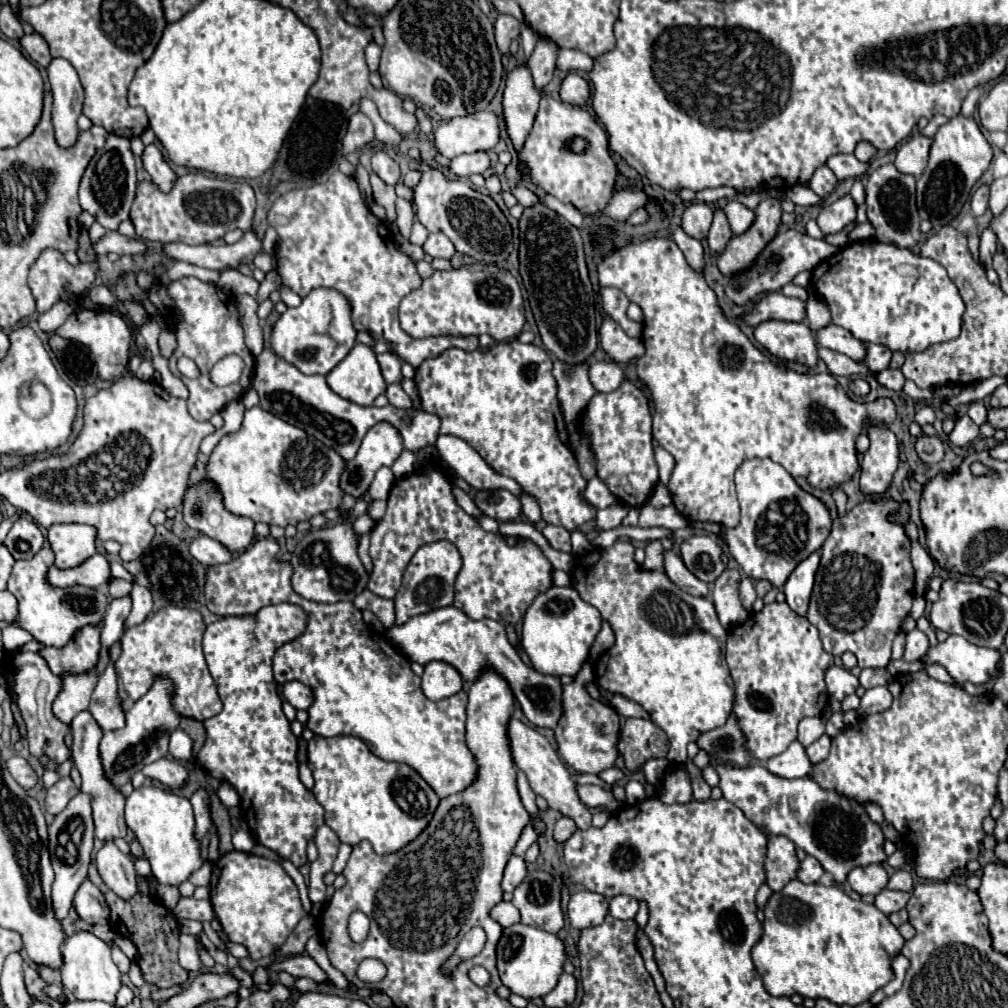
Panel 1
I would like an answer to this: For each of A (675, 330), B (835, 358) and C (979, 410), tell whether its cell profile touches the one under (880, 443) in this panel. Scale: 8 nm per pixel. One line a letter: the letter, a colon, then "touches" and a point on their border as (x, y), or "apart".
A: touches (860, 464)
B: apart
C: apart

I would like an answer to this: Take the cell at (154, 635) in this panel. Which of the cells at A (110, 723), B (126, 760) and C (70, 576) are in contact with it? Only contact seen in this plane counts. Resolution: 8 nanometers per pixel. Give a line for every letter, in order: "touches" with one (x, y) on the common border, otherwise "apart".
A: touches (115, 670)
B: touches (175, 692)
C: apart

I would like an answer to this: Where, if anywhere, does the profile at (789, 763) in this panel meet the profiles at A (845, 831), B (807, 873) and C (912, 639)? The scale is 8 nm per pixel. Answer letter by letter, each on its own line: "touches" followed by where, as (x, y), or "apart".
A: touches (781, 775)
B: apart
C: apart

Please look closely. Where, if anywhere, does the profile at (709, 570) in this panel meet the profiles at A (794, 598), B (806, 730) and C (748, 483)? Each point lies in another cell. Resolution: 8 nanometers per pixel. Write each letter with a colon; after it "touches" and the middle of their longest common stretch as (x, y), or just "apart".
A: apart
B: apart
C: touches (715, 537)

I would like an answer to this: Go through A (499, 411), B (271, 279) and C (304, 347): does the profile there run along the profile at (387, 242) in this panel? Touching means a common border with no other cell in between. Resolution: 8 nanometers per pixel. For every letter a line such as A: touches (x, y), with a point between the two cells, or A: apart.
A: touches (444, 351)
B: touches (278, 274)
C: touches (340, 294)

